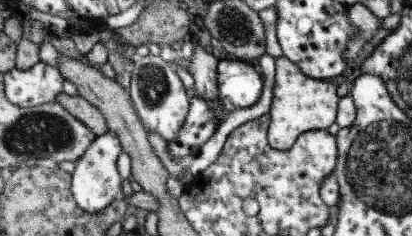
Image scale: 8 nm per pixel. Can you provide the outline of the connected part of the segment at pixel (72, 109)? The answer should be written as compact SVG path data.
M63 91L55 95L54 101L59 102L71 116L77 118L82 124L85 124L87 128L91 128L95 137L107 132L103 115L82 97L68 95L66 91Z

